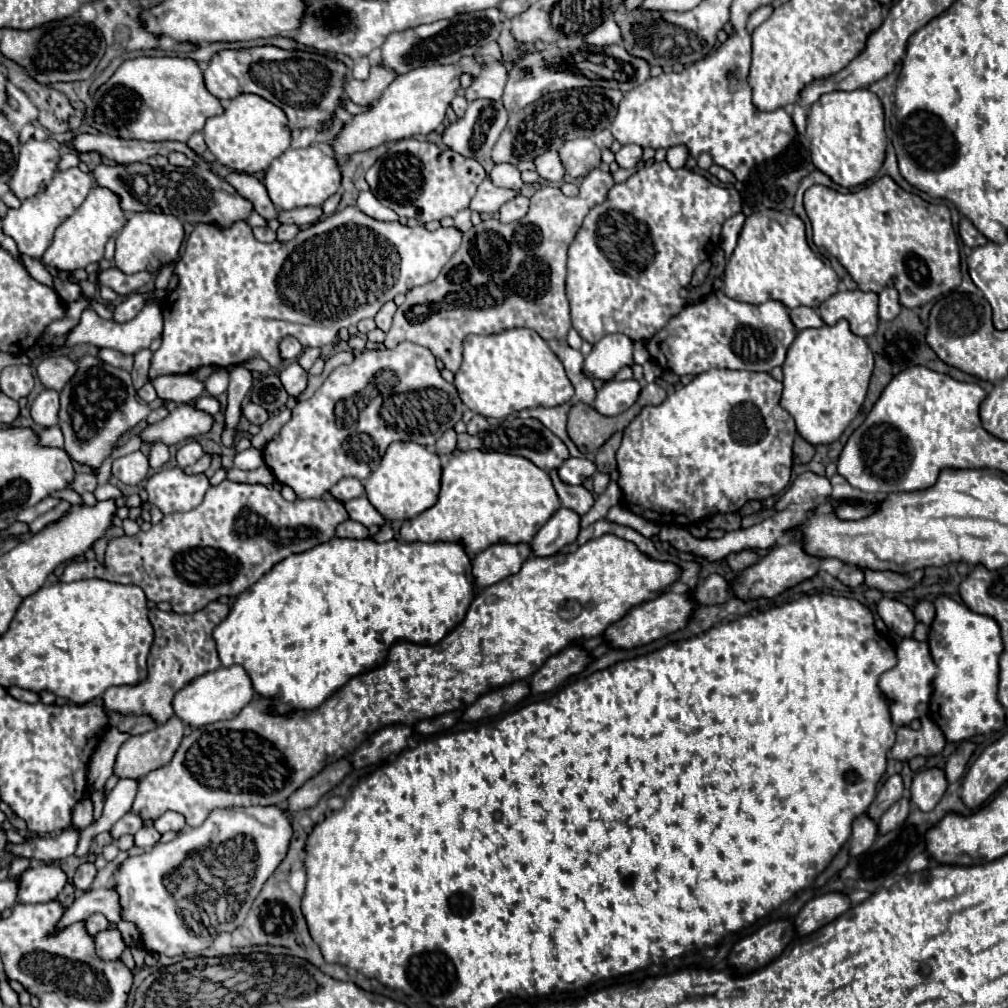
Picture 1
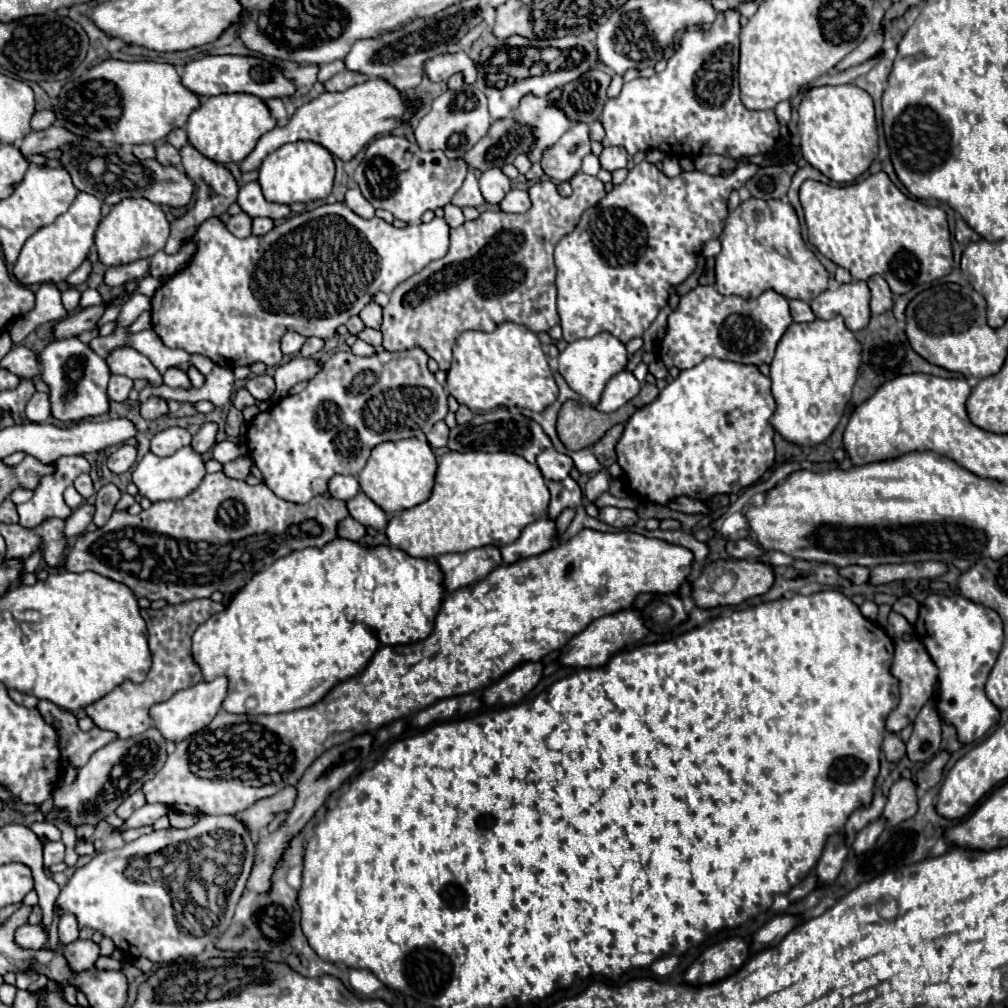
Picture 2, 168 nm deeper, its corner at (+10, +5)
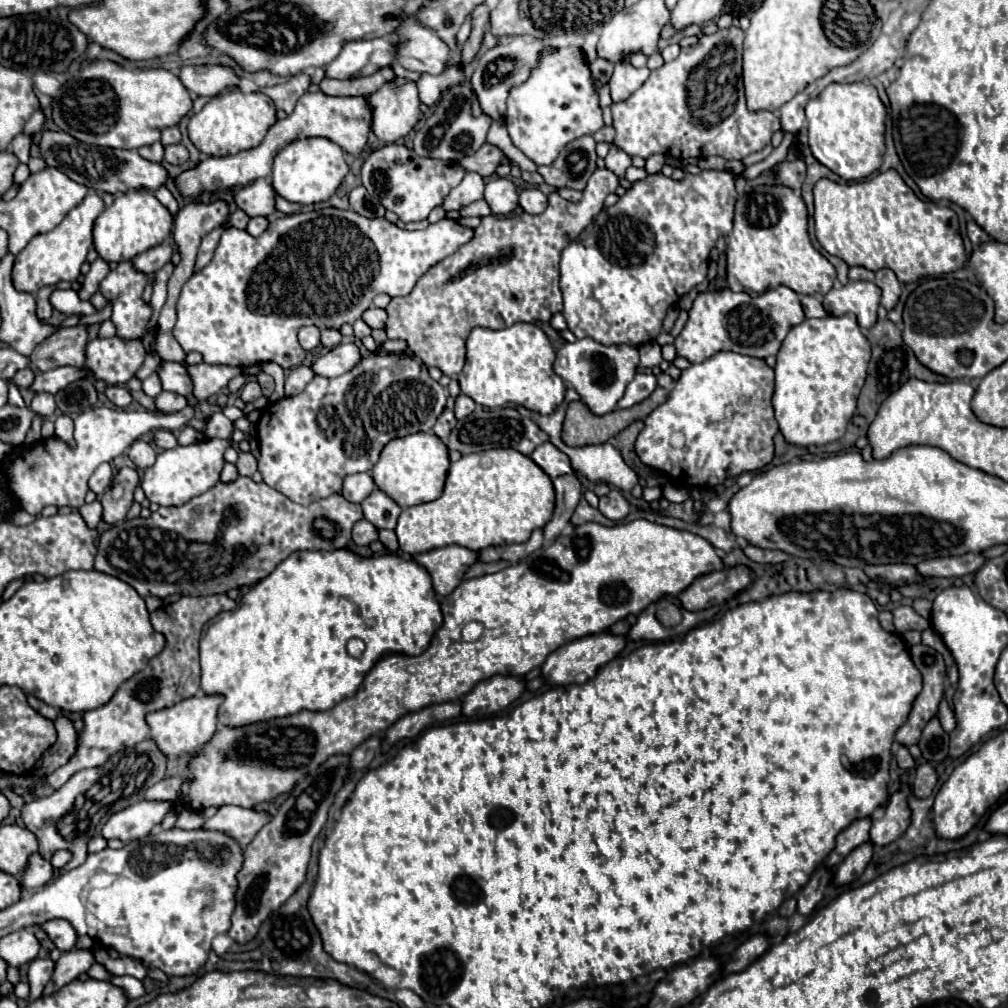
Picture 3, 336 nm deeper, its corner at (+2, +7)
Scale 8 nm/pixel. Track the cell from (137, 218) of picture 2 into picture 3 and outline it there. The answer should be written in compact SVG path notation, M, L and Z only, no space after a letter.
M126 192L116 196L114 204L108 206L94 224L94 246L100 258L106 262L126 262L134 256L162 244L172 232L172 214L156 200L152 192Z

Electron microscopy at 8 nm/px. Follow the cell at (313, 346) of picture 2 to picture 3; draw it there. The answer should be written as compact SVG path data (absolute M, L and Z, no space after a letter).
M324 330L320 342L322 342L322 346L326 346L326 348L334 348L334 346L338 346L338 344L342 342L342 334L340 334L338 330Z

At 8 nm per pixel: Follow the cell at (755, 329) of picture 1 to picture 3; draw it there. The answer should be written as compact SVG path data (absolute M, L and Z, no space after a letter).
M780 286L774 292L774 296L772 292L766 292L762 296L750 296L746 292L734 294L730 288L724 288L720 292L700 292L688 312L688 322L678 334L674 346L676 346L676 354L690 360L692 364L704 362L722 350L730 350L754 358L776 356L788 330L800 324L802 320L804 320L804 312L800 300L796 300L796 292L788 290L786 286Z

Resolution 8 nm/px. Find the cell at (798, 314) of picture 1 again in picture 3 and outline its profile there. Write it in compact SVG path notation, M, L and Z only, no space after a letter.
M800 296L800 302L802 302L806 318L824 318L826 316L818 296Z

